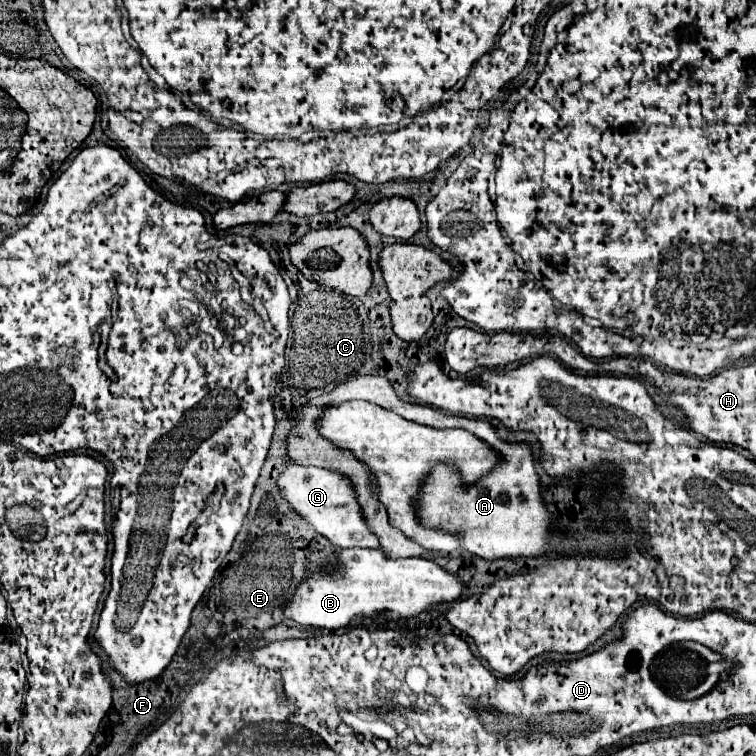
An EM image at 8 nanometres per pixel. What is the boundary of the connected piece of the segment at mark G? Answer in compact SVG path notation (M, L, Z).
M292 463L286 467L286 471L280 473L278 485L282 497L336 547L380 549L378 537L370 531L370 527L366 527L366 519L362 515L362 509L358 507L354 483L348 475L342 475L340 471L324 471L322 467L302 467Z

